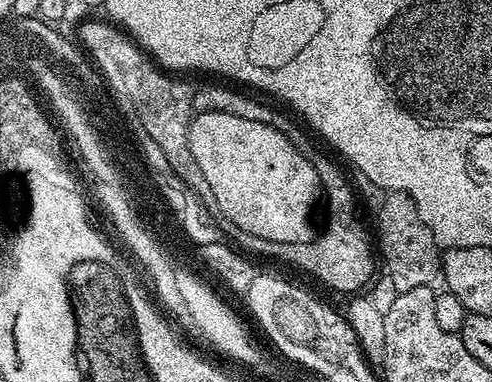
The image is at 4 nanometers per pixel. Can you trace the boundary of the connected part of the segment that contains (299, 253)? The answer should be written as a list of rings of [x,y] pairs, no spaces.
[[[325,153],[318,154],[316,161],[316,169],[318,176],[323,177],[323,183],[330,187],[329,199],[333,203],[337,203],[333,207],[333,212],[329,215],[329,224],[325,227],[325,232],[321,236],[310,238],[307,243],[272,243],[267,241],[263,237],[255,237],[251,233],[247,233],[243,229],[239,229],[235,226],[230,226],[228,228],[229,235],[234,244],[242,252],[248,253],[250,256],[256,257],[255,255],[262,255],[265,259],[278,259],[281,263],[294,263],[301,271],[306,271],[309,275],[314,275],[321,283],[326,283],[333,291],[353,291],[349,293],[357,293],[361,286],[365,282],[368,284],[370,280],[374,278],[373,275],[373,259],[375,263],[375,247],[371,242],[371,235],[365,232],[365,223],[356,215],[357,205],[359,207],[358,200],[355,198],[354,188],[345,180],[345,175],[332,163],[331,160],[325,156]]]

